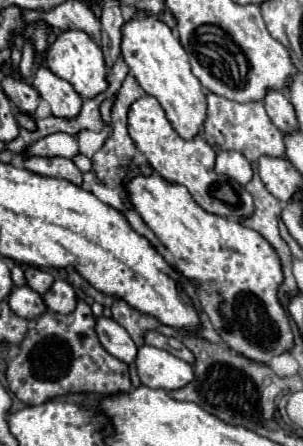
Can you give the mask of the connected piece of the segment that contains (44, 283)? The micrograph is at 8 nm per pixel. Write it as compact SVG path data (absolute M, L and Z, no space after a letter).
M23 267L25 269L25 279L27 279L27 285L37 291L39 295L43 295L51 285L53 285L53 275L43 271L43 269L37 269L37 267Z

